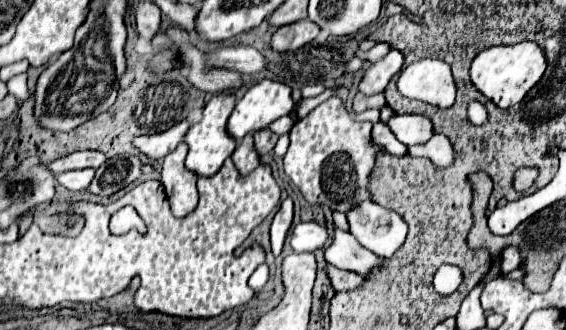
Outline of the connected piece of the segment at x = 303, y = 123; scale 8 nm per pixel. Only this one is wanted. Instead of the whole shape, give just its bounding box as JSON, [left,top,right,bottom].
[283,96,385,210]

